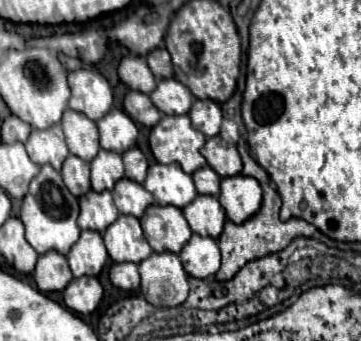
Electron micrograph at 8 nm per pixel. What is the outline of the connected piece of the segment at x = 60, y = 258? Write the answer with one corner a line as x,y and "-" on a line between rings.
45,253
39,257
33,279
43,293
53,293
53,291
63,291
71,281
71,269
67,263
67,257
61,253

